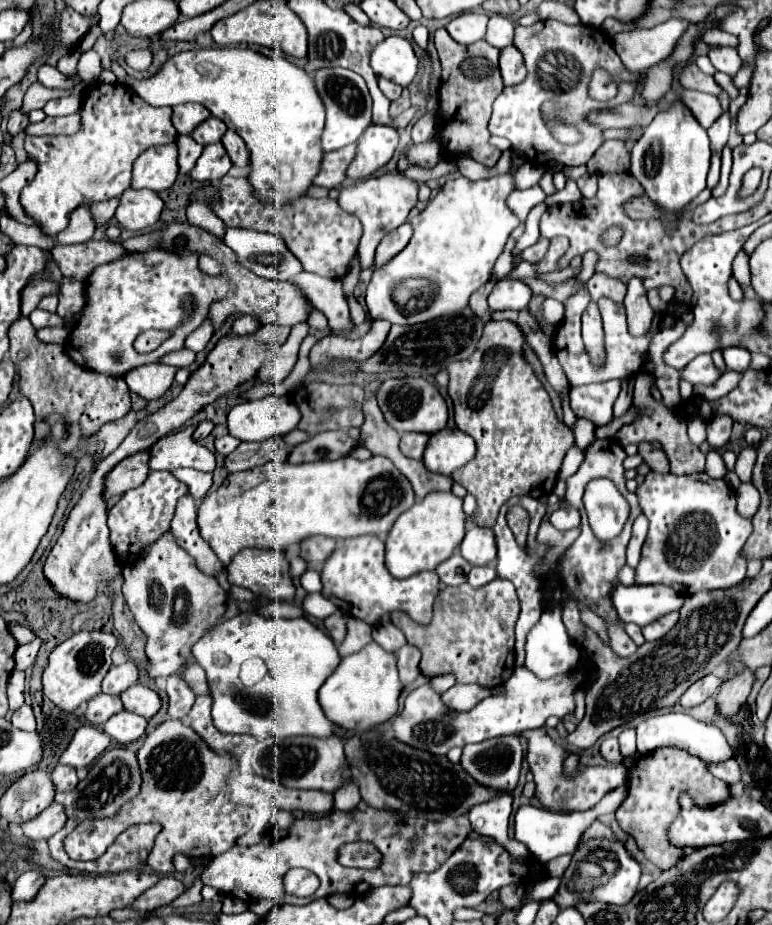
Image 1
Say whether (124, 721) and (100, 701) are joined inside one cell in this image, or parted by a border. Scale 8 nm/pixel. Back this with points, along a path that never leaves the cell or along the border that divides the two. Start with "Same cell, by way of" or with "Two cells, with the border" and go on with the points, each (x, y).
Two cells, with the border (101, 727), (107, 720), (109, 720), (109, 718), (111, 718), (111, 716), (114, 716), (115, 714), (122, 712), (124, 709)

